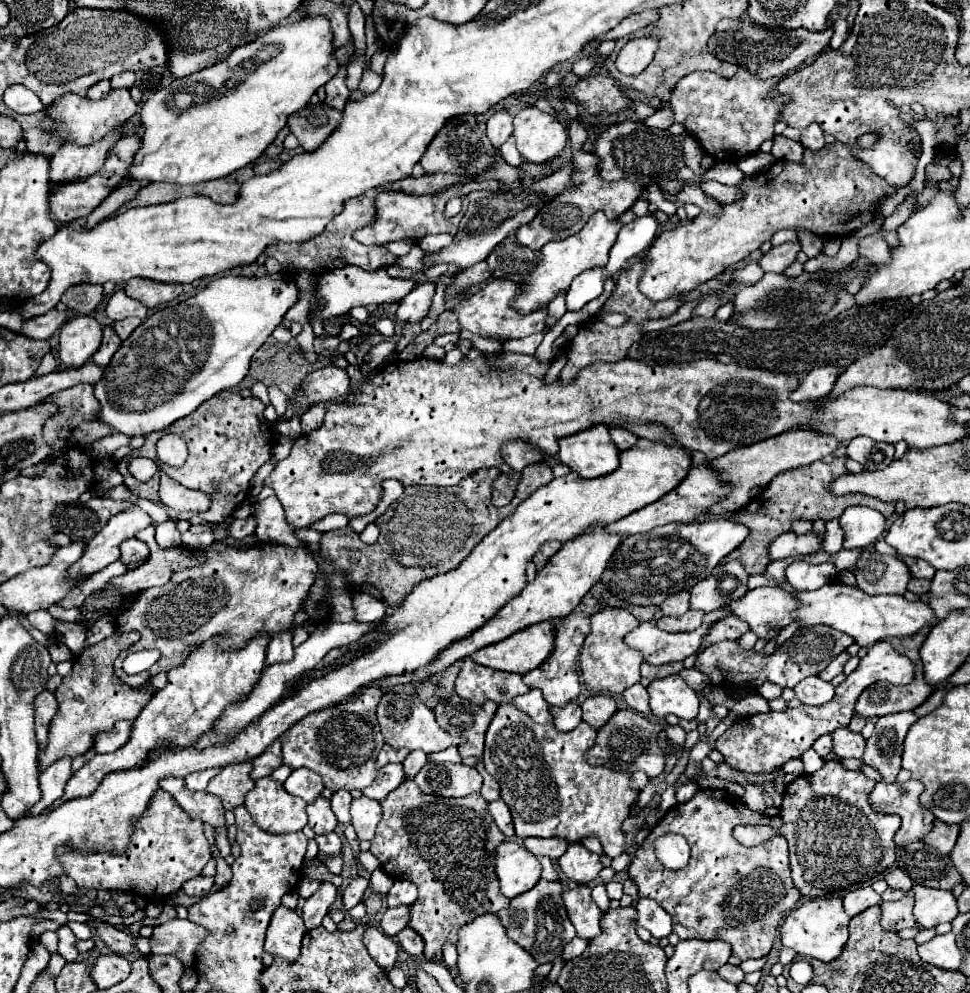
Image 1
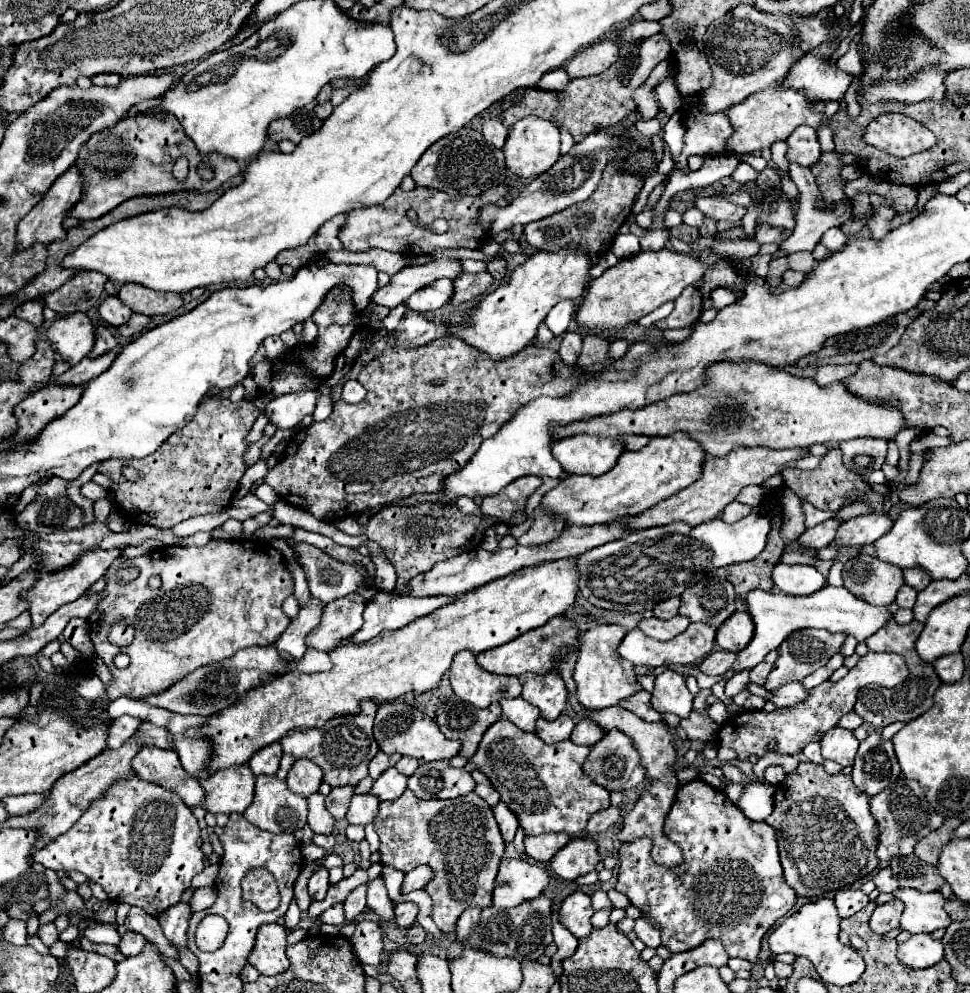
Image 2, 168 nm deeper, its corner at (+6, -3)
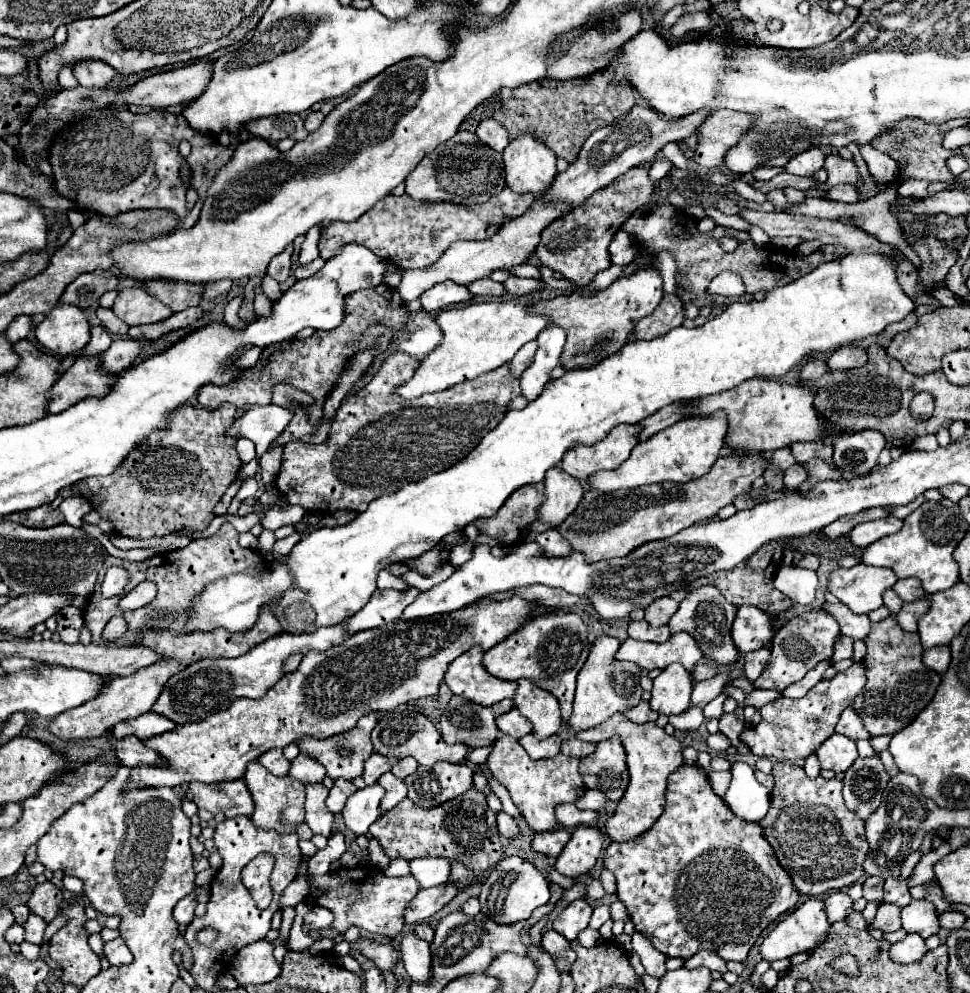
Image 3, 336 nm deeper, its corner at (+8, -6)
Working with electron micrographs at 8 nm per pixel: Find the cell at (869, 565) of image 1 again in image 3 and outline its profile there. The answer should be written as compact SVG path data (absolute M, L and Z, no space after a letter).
M864 563L850 569L836 569L828 579L828 591L836 595L854 613L870 613L882 607L882 595L898 577L890 569L868 567Z

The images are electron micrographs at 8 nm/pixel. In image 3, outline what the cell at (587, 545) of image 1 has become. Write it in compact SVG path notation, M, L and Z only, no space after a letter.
M512 593L510 599L494 601L494 599L480 599L466 609L458 609L452 613L442 613L434 617L414 619L414 621L392 621L390 625L358 631L356 635L348 637L342 645L330 647L326 653L306 653L298 673L286 673L262 699L236 699L230 709L222 713L214 713L200 723L178 725L174 731L162 733L158 737L146 739L146 745L156 753L162 753L170 765L166 769L154 769L150 765L142 765L142 769L132 769L130 785L132 787L178 787L184 783L200 781L200 783L220 783L226 779L240 779L246 771L250 761L256 761L262 753L274 747L286 747L300 739L302 735L312 735L316 739L326 739L336 733L350 731L356 727L358 719L370 711L392 711L394 707L436 695L438 687L444 679L448 665L468 651L474 645L480 645L484 651L492 649L494 645L502 643L504 637L518 631L528 619L534 617L534 609L540 605L536 601L526 601L520 595Z

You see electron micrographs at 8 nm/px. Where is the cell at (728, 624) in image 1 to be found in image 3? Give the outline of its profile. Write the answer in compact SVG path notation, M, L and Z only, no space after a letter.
M738 607L734 625L732 625L732 641L740 653L750 653L770 645L774 637L774 627L770 627L770 619L764 611L756 607Z

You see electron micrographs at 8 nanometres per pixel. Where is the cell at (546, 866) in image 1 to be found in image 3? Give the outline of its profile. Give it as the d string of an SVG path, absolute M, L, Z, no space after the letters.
M550 929L542 937L542 947L550 953L550 957L554 959L560 973L566 973L572 969L572 963L576 961L576 953L572 951L570 941L566 937L562 937L560 933Z

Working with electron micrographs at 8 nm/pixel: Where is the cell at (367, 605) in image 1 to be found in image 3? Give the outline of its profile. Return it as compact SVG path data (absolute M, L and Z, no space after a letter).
M346 617L342 623L320 627L314 633L280 633L276 637L270 637L262 641L260 645L252 647L248 653L234 657L234 659L204 659L194 665L188 665L182 673L176 673L170 677L170 681L164 685L158 701L152 705L152 711L158 715L168 717L176 725L186 723L198 723L206 717L220 713L228 709L236 699L248 697L248 699L260 699L262 693L272 689L282 675L284 675L284 663L294 653L308 653L308 651L328 651L334 645L340 645L350 637L348 633L348 621L352 617Z

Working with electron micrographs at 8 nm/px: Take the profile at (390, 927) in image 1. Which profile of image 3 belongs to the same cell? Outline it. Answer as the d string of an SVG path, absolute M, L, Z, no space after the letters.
M438 885L430 889L418 889L418 895L408 903L404 911L404 923L406 925L418 925L426 919L430 919L436 911L440 911L448 901L456 895L454 885Z

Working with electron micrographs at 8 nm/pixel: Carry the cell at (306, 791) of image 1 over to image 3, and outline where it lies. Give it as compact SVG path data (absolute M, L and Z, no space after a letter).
M300 753L290 765L290 777L302 781L304 785L314 785L314 783L322 783L322 779L326 777L326 771L318 761Z

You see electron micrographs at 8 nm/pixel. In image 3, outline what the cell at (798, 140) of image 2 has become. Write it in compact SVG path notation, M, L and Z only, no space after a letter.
M810 147L798 155L794 155L788 163L786 163L786 171L794 173L794 175L802 175L802 177L812 177L818 169L824 167L824 153L818 147Z

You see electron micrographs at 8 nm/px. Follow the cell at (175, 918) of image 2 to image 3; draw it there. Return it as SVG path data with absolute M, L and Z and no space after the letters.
M190 893L182 901L178 901L178 905L174 907L174 919L178 921L178 925L188 925L194 919L194 907L196 907L196 893Z

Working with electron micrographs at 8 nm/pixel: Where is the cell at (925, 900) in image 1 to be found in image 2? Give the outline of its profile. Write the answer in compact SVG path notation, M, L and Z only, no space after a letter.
M896 890L893 896L904 902L900 928L910 934L932 934L938 928L946 928L952 920L944 912L944 896L940 892L916 892Z

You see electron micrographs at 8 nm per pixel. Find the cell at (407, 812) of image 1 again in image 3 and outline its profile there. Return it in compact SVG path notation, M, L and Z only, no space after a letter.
M470 789L466 797L450 799L438 807L424 809L408 797L398 807L382 813L372 825L370 835L376 837L390 859L418 859L418 857L444 857L450 861L450 877L446 881L456 885L458 891L478 883L484 873L504 859L504 849L496 829L496 813L488 809L486 797Z

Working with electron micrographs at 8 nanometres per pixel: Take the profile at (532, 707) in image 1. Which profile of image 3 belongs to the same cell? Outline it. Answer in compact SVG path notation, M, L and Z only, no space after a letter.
M512 707L508 713L496 717L496 725L502 733L512 735L514 739L522 739L524 735L528 735L532 731L530 721L526 717L522 717L516 707Z

